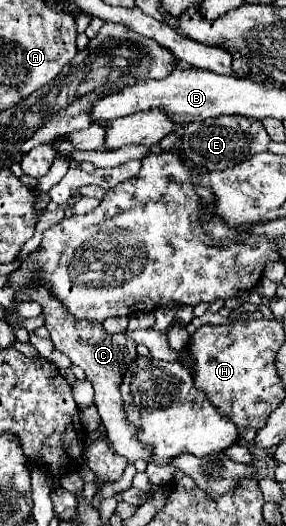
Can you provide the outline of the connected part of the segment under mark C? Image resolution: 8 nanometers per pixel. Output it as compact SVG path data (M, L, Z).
M26 285L26 293L22 293L22 297L18 297L18 299L20 301L36 301L42 305L44 325L50 333L54 347L58 351L62 351L64 355L68 355L72 359L72 363L78 365L86 373L86 379L92 383L92 387L96 391L94 403L98 407L102 423L106 427L108 439L114 443L114 453L126 457L128 461L142 459L142 461L150 463L150 449L146 449L146 445L142 445L138 441L134 425L130 425L126 421L126 411L124 411L122 395L120 395L120 383L124 377L124 369L126 369L126 365L130 365L134 361L134 357L138 357L136 341L126 337L126 333L108 335L104 331L102 323L98 323L98 321L76 319L74 315L68 313L66 305L62 305L62 301L58 301L50 293L50 289L46 289L46 285Z

